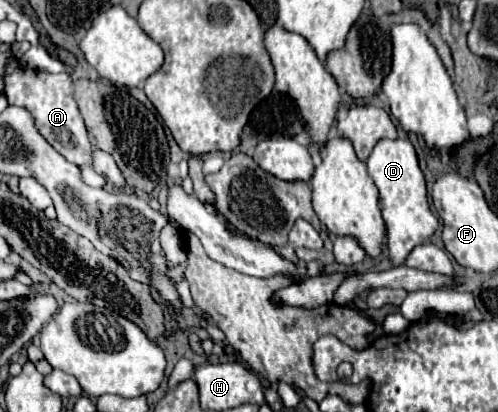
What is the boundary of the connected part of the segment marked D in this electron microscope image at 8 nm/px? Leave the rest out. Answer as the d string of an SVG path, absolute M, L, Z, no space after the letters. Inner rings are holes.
M381 139L375 149L371 151L367 159L369 167L369 177L377 185L381 197L381 215L387 225L387 249L393 265L401 265L409 251L427 241L435 229L439 227L437 217L431 213L429 203L427 203L427 191L425 191L425 179L417 163L415 149L409 139Z

